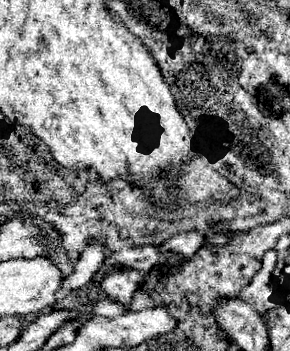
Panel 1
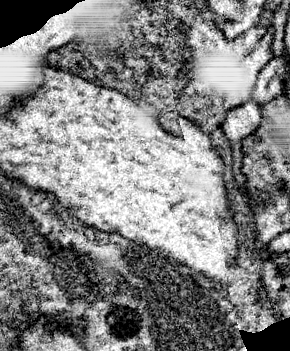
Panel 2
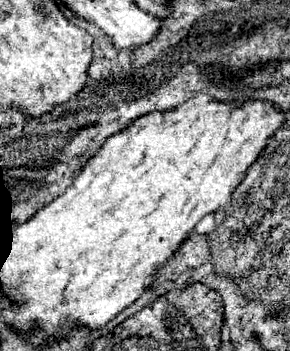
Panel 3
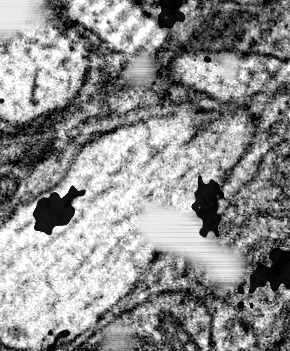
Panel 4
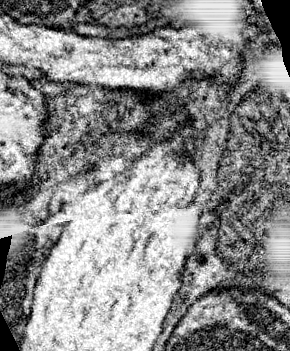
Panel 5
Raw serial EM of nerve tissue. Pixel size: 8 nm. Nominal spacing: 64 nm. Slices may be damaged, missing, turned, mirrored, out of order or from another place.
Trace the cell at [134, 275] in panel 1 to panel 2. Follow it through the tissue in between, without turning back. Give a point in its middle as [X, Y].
[269, 85]

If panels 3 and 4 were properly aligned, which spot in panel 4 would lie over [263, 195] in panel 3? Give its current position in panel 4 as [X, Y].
[250, 192]

